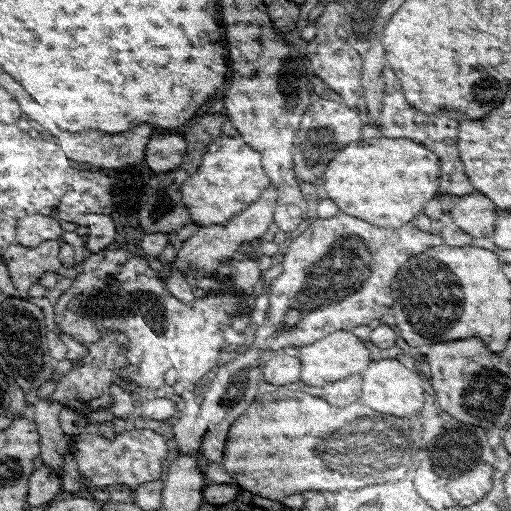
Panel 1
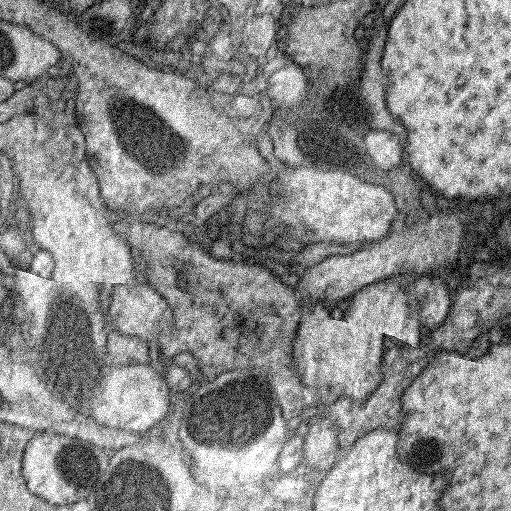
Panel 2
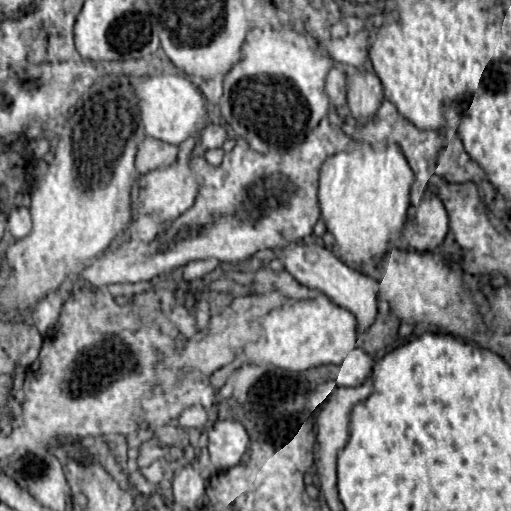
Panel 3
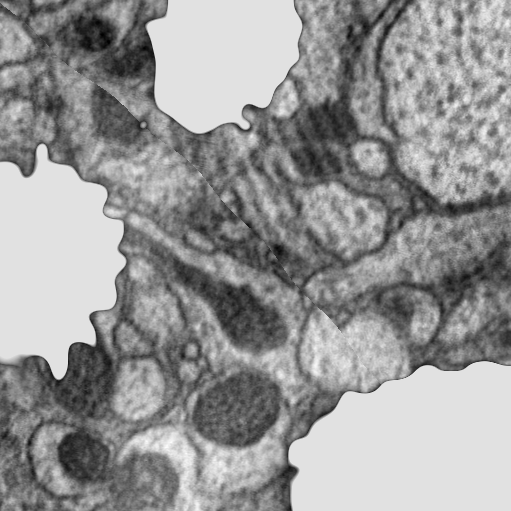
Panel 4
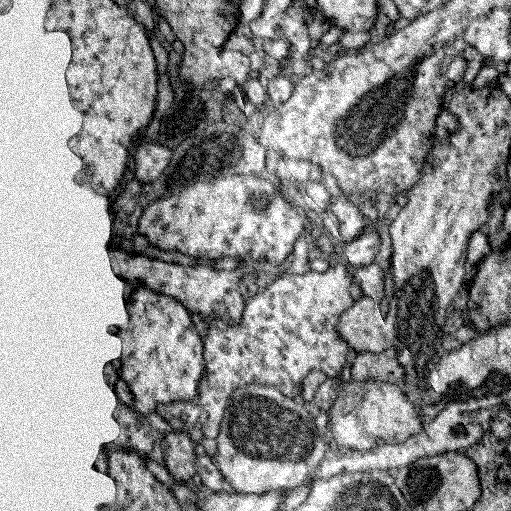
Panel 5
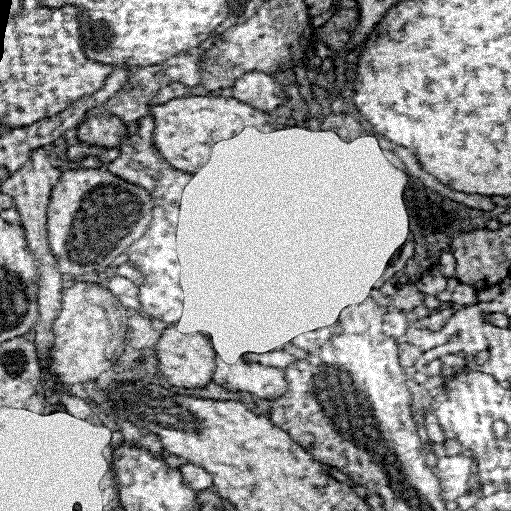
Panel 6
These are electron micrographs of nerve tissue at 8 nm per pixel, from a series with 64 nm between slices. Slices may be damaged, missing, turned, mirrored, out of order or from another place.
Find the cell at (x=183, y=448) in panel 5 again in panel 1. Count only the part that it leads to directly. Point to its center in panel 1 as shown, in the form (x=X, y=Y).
(x=475, y=215)

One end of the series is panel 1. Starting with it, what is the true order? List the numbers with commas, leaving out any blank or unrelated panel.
1, 4, 3, 2, 5, 6

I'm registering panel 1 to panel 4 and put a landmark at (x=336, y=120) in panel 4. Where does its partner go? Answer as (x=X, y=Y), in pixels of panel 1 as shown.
(x=124, y=177)

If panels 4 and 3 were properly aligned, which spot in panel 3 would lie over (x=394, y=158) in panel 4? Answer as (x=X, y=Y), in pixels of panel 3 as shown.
(x=371, y=372)

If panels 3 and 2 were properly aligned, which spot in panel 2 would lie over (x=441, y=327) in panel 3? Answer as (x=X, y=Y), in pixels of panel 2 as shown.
(x=461, y=206)

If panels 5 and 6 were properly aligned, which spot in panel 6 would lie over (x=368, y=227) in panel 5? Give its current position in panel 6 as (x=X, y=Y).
(x=241, y=377)

